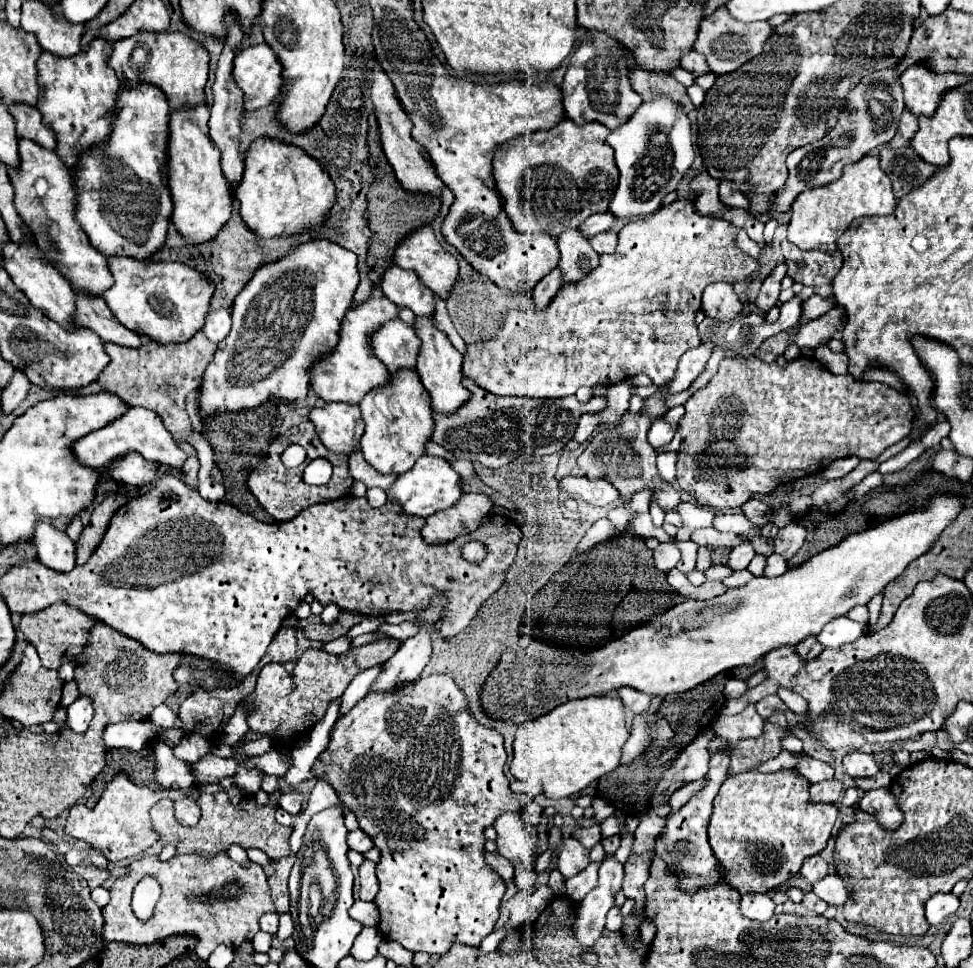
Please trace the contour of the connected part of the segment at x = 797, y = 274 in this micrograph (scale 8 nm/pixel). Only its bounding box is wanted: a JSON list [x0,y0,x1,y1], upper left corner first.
[781,241,843,297]

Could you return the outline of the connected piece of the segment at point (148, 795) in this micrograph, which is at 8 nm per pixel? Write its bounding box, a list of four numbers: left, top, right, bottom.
[65,771,201,861]

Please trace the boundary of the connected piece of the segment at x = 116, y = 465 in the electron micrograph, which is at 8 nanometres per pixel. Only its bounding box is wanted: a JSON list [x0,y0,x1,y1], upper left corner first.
[107,453,155,487]

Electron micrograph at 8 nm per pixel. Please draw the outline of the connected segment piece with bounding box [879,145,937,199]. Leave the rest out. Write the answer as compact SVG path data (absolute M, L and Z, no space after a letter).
M883 145L883 149L879 151L879 161L881 169L893 181L893 193L897 199L919 187L929 179L929 175L937 171L935 165L925 163L911 147L891 149L889 145Z

